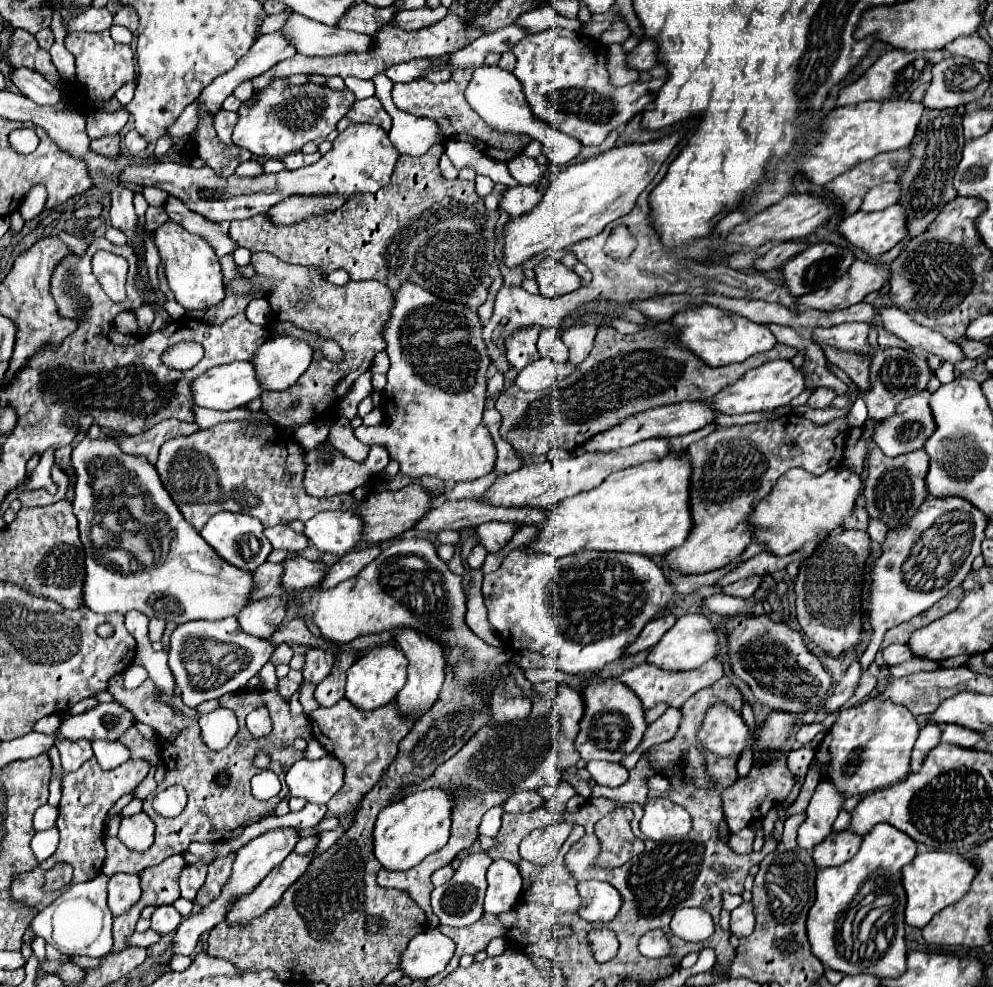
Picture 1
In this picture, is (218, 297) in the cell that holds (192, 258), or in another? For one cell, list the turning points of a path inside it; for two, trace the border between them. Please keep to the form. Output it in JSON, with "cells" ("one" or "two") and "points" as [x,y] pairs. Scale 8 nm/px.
{"cells":"one","points":[[204,278]]}

